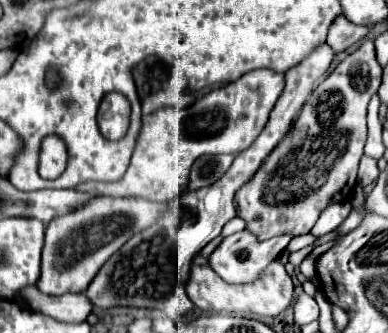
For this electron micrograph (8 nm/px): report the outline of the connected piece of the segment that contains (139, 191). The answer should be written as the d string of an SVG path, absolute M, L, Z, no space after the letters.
M254 69L238 81L218 87L186 109L164 107L142 117L140 135L130 167L116 183L82 183L76 191L96 191L98 197L142 197L172 201L188 187L192 163L204 153L240 153L260 135L268 115L284 89L284 75L272 69Z

